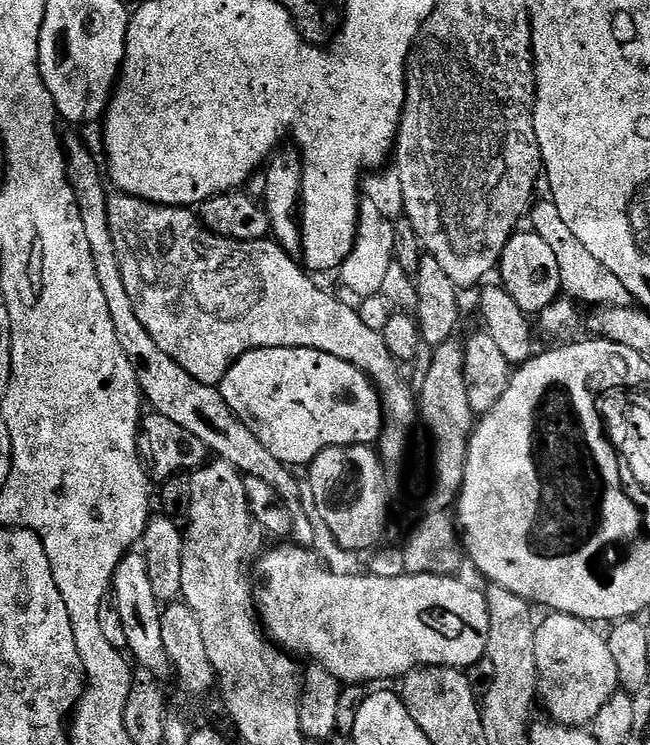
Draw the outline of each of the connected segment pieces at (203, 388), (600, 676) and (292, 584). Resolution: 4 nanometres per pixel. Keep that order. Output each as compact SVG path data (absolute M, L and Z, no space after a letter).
M65 135L62 143L64 155L68 161L68 180L72 183L78 214L82 214L82 227L86 229L86 238L90 241L90 255L94 258L94 270L98 273L98 282L102 285L102 294L106 297L106 306L110 310L110 322L114 322L114 334L118 334L118 343L122 345L122 350L126 350L126 358L130 358L130 366L134 366L140 395L146 401L147 407L149 404L152 407L149 409L157 416L165 416L170 418L170 422L178 422L178 426L190 430L190 434L194 434L194 438L202 438L209 453L215 454L221 460L230 462L245 477L253 476L266 482L266 486L270 486L280 495L280 499L288 507L289 513L296 514L296 511L299 513L302 508L302 499L300 500L300 484L296 481L295 474L292 473L295 471L278 458L274 458L274 454L270 454L270 450L266 450L266 446L262 446L262 442L258 442L258 438L254 438L254 434L250 434L250 430L234 415L230 406L226 406L219 387L203 384L190 374L186 374L186 370L182 370L182 366L178 366L178 362L174 362L174 358L170 358L170 354L165 354L158 347L158 342L154 342L154 338L150 338L146 326L142 326L142 322L138 322L138 314L134 314L134 306L130 303L130 293L126 291L126 282L122 282L122 266L118 266L118 254L114 248L114 234L110 230L110 214L108 213L110 188L106 183L101 161L99 164L95 154L76 136Z
M552 612L536 625L538 674L536 690L539 703L549 717L567 728L591 725L592 719L606 706L608 699L620 688L618 666L610 655L610 646L603 635L595 632L593 625L564 612Z
M288 542L263 551L253 563L258 618L274 644L297 657L308 655L309 661L322 665L341 685L368 686L371 680L399 681L416 668L469 670L487 657L490 610L481 589L471 588L456 576L405 574L398 578L378 578L371 574L340 575L324 566L319 568L308 557L306 549L284 543Z

